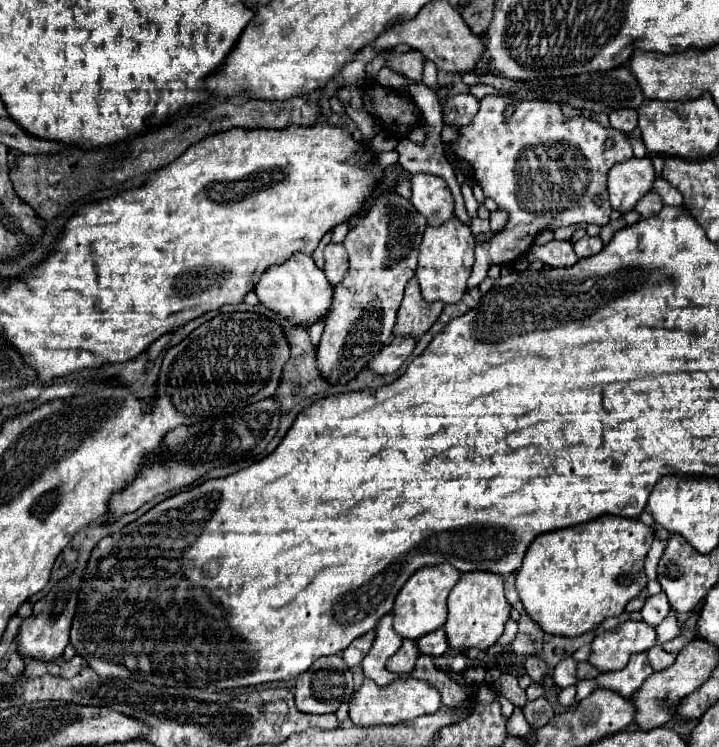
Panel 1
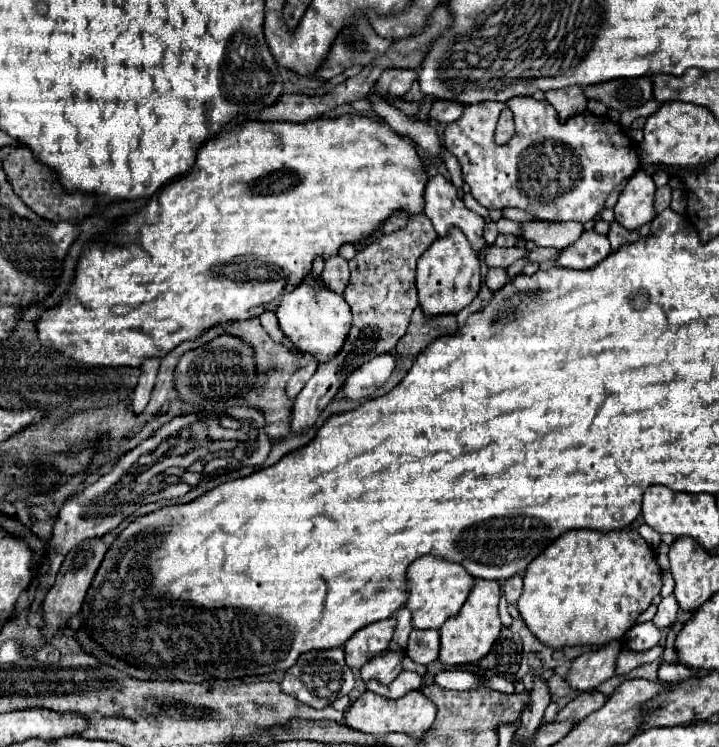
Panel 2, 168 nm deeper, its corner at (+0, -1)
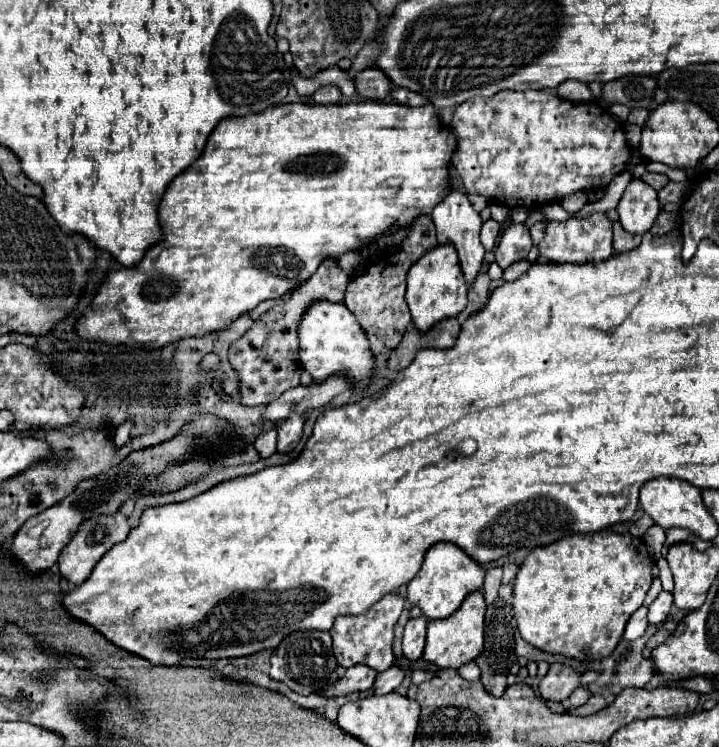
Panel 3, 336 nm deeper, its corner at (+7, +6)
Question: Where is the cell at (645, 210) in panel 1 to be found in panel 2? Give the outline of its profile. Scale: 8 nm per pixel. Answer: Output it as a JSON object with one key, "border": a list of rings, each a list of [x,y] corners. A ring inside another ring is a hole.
{"border":[[[662,186],[662,188],[656,190],[656,202],[654,202],[654,206],[656,206],[658,214],[670,206],[670,198],[672,198],[672,188],[670,186]]]}

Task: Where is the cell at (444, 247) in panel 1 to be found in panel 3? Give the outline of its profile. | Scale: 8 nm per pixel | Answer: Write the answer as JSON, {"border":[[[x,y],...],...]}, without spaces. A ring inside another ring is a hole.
{"border":[[[451,243],[437,245],[425,251],[419,261],[415,261],[407,273],[407,305],[411,317],[419,329],[429,329],[435,321],[455,317],[467,305],[467,283],[461,271],[457,249]]]}

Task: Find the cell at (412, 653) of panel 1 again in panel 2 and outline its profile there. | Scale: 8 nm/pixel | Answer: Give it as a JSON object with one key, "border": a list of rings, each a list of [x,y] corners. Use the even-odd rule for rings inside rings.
{"border":[[[388,652],[382,656],[374,656],[360,668],[360,676],[364,682],[376,680],[380,684],[390,684],[402,672],[402,652]]]}

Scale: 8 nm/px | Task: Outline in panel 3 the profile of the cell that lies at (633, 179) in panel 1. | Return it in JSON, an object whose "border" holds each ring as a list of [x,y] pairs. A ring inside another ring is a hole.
{"border":[[[639,177],[631,179],[617,205],[617,213],[625,231],[645,233],[651,229],[659,213],[657,193],[651,187],[647,187],[647,183]]]}

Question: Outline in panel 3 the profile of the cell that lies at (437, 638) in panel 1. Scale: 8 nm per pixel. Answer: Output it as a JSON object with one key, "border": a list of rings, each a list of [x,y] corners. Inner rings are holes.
{"border":[[[409,619],[403,631],[403,655],[411,661],[423,657],[425,649],[425,629],[427,629],[427,619]]]}

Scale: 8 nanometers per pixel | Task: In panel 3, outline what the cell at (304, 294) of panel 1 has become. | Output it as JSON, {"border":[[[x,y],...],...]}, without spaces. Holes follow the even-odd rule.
{"border":[[[325,299],[313,301],[299,321],[297,337],[299,361],[315,381],[323,381],[335,373],[345,373],[355,385],[359,385],[361,381],[369,383],[373,371],[373,355],[367,349],[367,337],[363,337],[359,323],[343,303],[333,303]]]}

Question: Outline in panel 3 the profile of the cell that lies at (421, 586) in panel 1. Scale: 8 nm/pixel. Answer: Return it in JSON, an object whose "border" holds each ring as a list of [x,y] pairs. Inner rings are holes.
{"border":[[[435,543],[431,545],[431,549],[427,549],[419,573],[407,585],[407,599],[411,601],[411,605],[417,605],[421,609],[425,619],[429,621],[445,619],[459,609],[461,601],[471,591],[483,587],[483,579],[485,579],[485,569],[479,563],[471,561],[457,545]]]}

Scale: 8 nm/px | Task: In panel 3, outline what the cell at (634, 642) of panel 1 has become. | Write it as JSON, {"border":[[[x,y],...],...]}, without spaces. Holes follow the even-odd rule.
{"border":[[[553,663],[539,683],[539,695],[549,701],[563,701],[579,687],[581,673],[569,665]]]}

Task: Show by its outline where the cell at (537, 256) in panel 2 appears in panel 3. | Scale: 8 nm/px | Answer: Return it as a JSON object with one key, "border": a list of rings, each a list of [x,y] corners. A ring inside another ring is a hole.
{"border":[[[511,223],[499,245],[495,247],[495,263],[505,269],[509,267],[513,261],[519,261],[519,259],[525,259],[527,253],[531,251],[533,247],[533,241],[529,237],[529,229],[523,227],[523,225],[517,225],[517,223]]]}

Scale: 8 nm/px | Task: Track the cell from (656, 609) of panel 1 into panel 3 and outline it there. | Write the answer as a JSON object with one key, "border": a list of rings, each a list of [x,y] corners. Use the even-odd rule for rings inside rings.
{"border":[[[661,591],[659,597],[649,605],[649,623],[653,625],[663,623],[669,615],[671,605],[673,605],[673,595],[669,591]]]}

